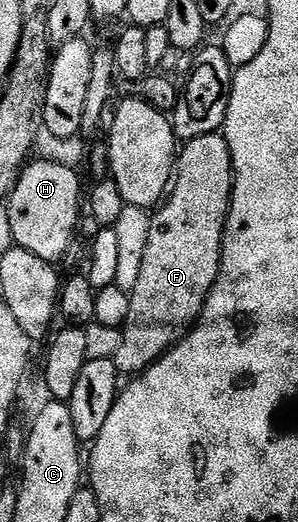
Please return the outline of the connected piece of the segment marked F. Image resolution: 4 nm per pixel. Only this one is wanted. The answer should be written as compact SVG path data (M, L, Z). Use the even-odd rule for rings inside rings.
M224 132L200 135L200 137L184 142L180 146L179 156L175 162L175 180L164 198L163 204L152 214L153 222L151 223L151 235L147 235L147 251L143 251L143 268L139 270L139 280L135 282L133 292L129 294L130 310L127 314L126 323L120 328L121 338L119 339L119 351L115 351L113 362L117 368L118 374L133 373L129 375L140 375L154 365L164 353L168 353L173 346L178 345L183 338L193 330L199 318L203 307L207 303L207 295L219 275L221 266L221 240L225 238L225 220L229 217L229 203L233 200L233 160L229 144L225 138Z

